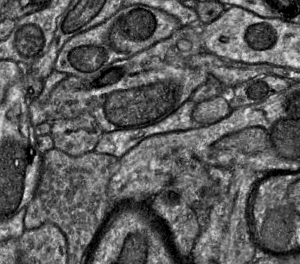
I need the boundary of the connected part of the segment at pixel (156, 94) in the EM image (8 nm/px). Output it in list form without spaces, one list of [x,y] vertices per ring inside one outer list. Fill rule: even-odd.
[[[185,25],[171,36],[128,59],[118,60],[91,79],[73,75],[58,83],[44,105],[49,121],[91,114],[103,132],[145,127],[155,124],[174,111],[204,84],[209,73],[187,65],[187,59],[204,52],[201,26]]]

